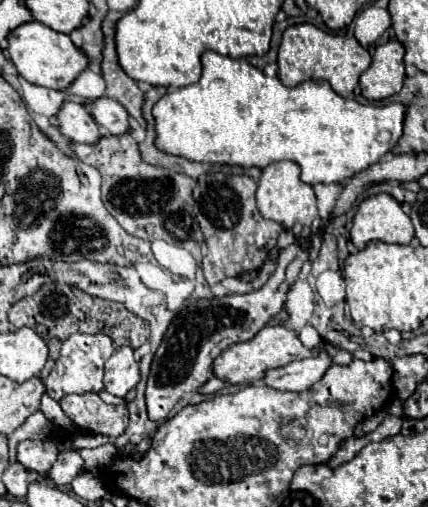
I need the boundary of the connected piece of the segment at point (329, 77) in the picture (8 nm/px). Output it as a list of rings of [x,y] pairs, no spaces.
[[[296,24],[286,28],[278,50],[278,78],[284,86],[298,86],[306,80],[326,80],[344,98],[350,98],[360,74],[370,66],[370,54],[354,36],[330,34],[314,24]]]

